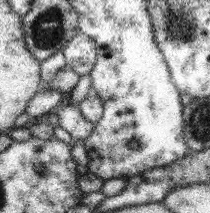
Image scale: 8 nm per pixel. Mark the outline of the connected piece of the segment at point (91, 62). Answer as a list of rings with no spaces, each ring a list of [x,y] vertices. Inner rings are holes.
[[[78,33],[61,50],[68,67],[80,77],[86,76],[94,68],[97,59],[97,48],[94,40],[88,35]]]

